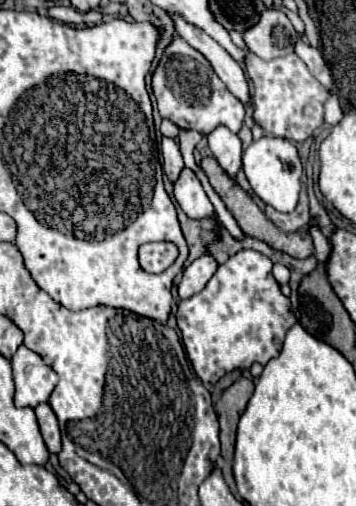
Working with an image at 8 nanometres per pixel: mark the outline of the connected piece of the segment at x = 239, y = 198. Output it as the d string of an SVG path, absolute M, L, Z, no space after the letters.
M210 156L210 158L202 158L202 170L206 172L212 188L214 188L214 190L218 192L218 196L224 200L224 204L228 206L228 210L232 210L236 222L240 224L240 228L242 228L242 232L244 232L246 236L264 240L268 246L272 246L272 248L276 248L276 250L282 250L282 252L288 252L288 254L294 256L294 258L308 258L310 254L314 254L314 246L312 246L312 238L310 238L310 236L308 236L308 240L302 240L300 234L286 234L286 232L278 230L278 228L266 218L266 214L256 206L256 202L250 198L250 194L246 194L246 192L242 190L242 186L240 186L234 178L230 178L230 176L218 166L218 162L216 162L212 156Z

